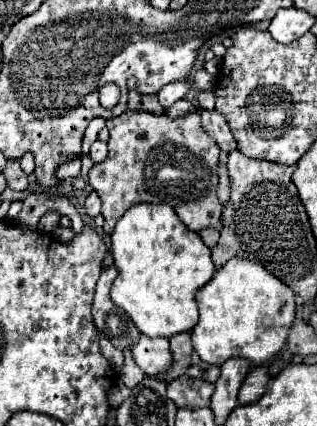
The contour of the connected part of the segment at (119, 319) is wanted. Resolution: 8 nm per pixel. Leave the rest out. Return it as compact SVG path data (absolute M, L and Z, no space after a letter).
M109 267L103 269L97 287L95 287L95 299L91 305L91 313L93 313L93 321L95 327L121 351L131 349L131 343L135 343L135 339L139 339L139 329L131 323L131 319L117 309L111 299L109 299L109 287L113 283L113 279L117 277L117 269Z

